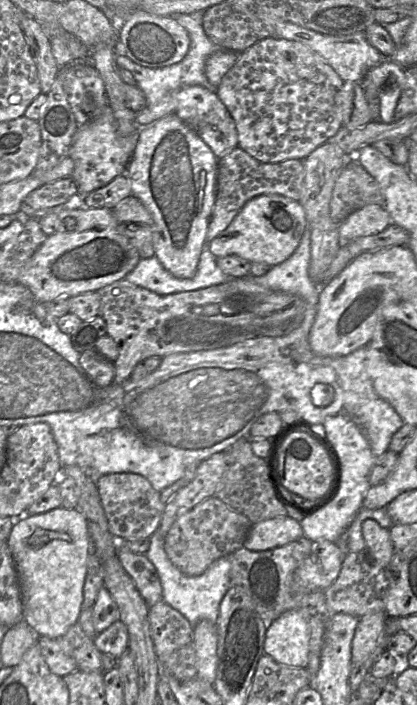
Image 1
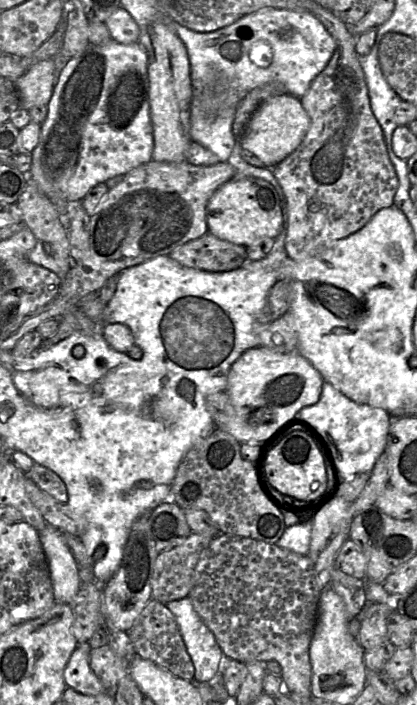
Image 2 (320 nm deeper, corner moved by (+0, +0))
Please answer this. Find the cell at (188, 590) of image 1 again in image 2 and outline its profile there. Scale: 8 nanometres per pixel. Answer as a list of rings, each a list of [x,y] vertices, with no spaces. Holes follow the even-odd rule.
[[[189,597],[168,602],[165,606],[173,614],[194,664],[195,683],[199,687],[211,685],[212,688],[228,658],[223,654],[212,631],[194,610]]]

